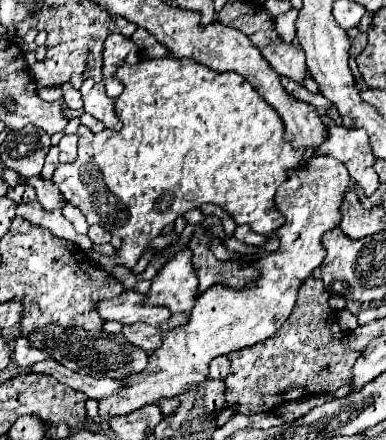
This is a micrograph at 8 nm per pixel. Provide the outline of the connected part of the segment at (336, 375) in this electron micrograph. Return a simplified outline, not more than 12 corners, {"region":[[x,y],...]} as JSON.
{"region":[[322,280],[300,286],[268,342],[228,354],[240,414],[330,394],[360,352],[330,316]]}

